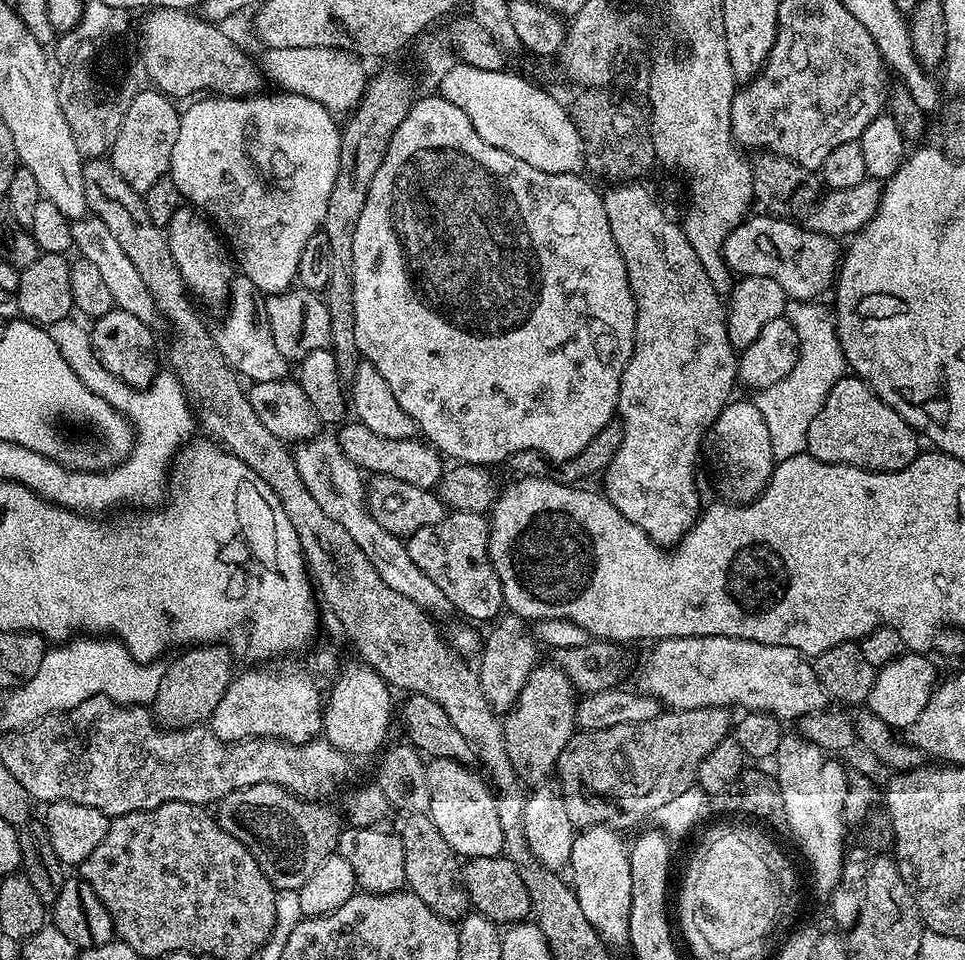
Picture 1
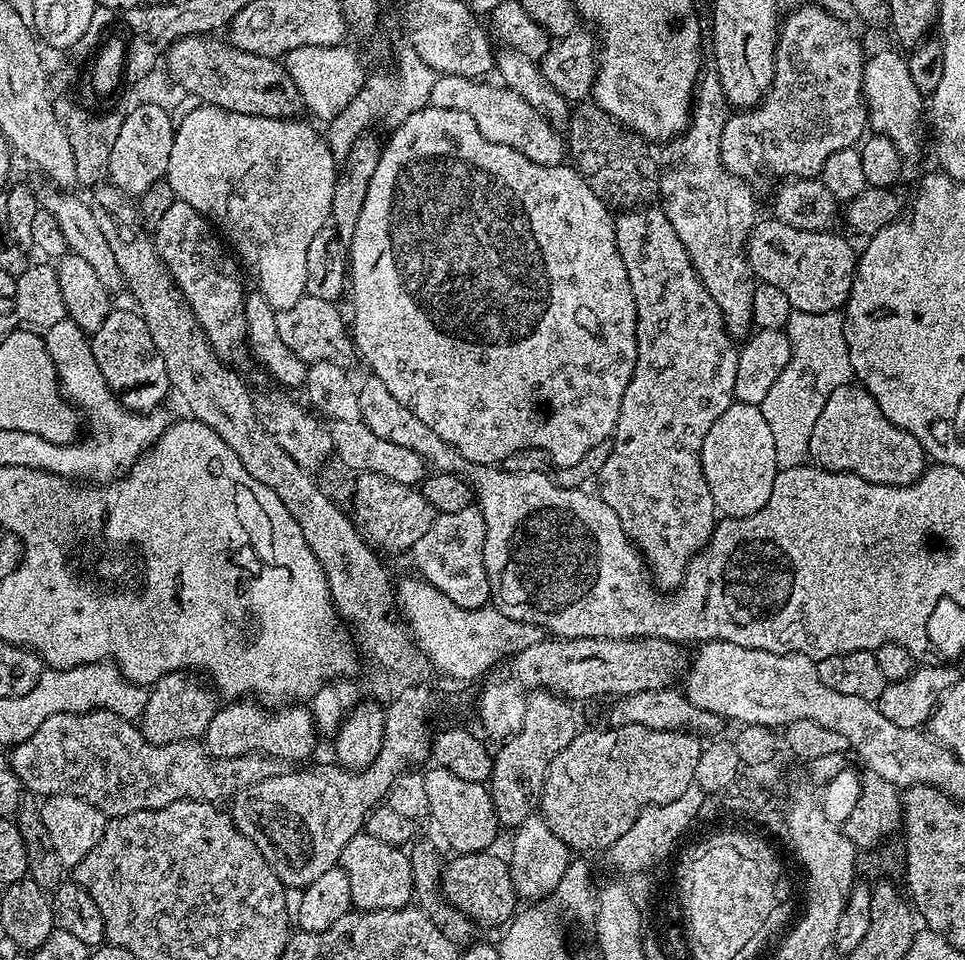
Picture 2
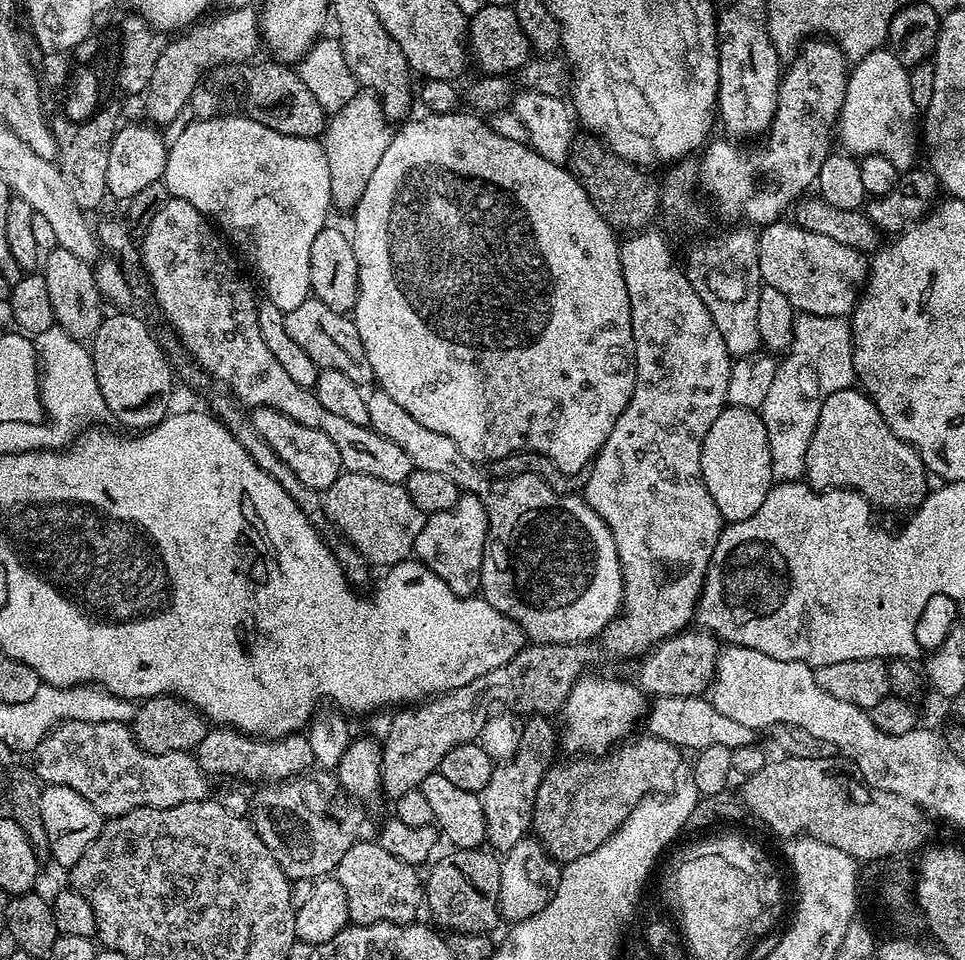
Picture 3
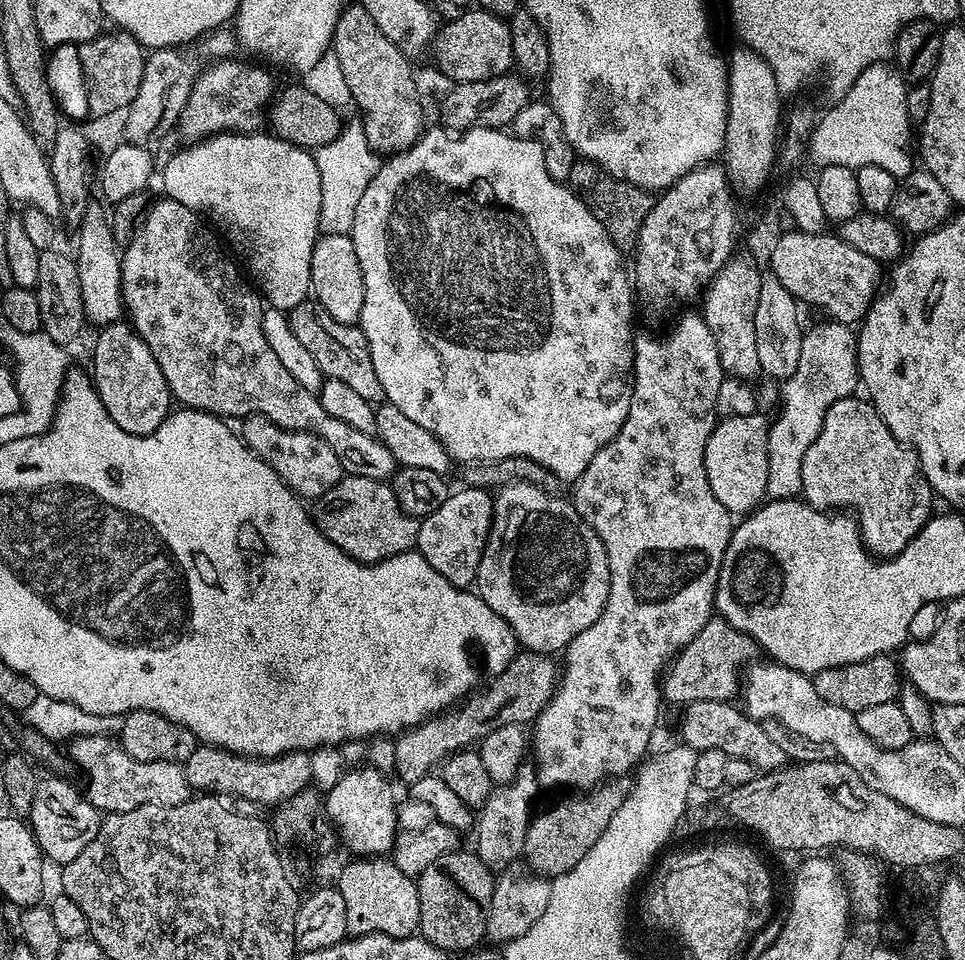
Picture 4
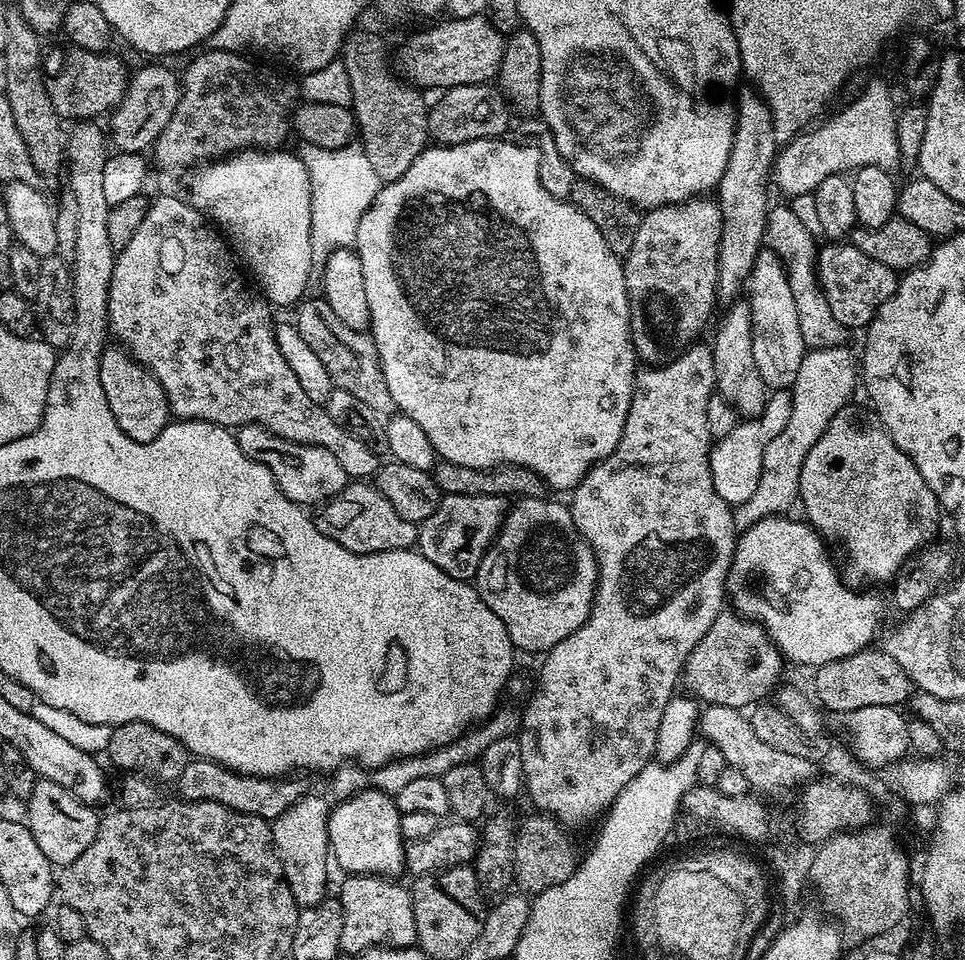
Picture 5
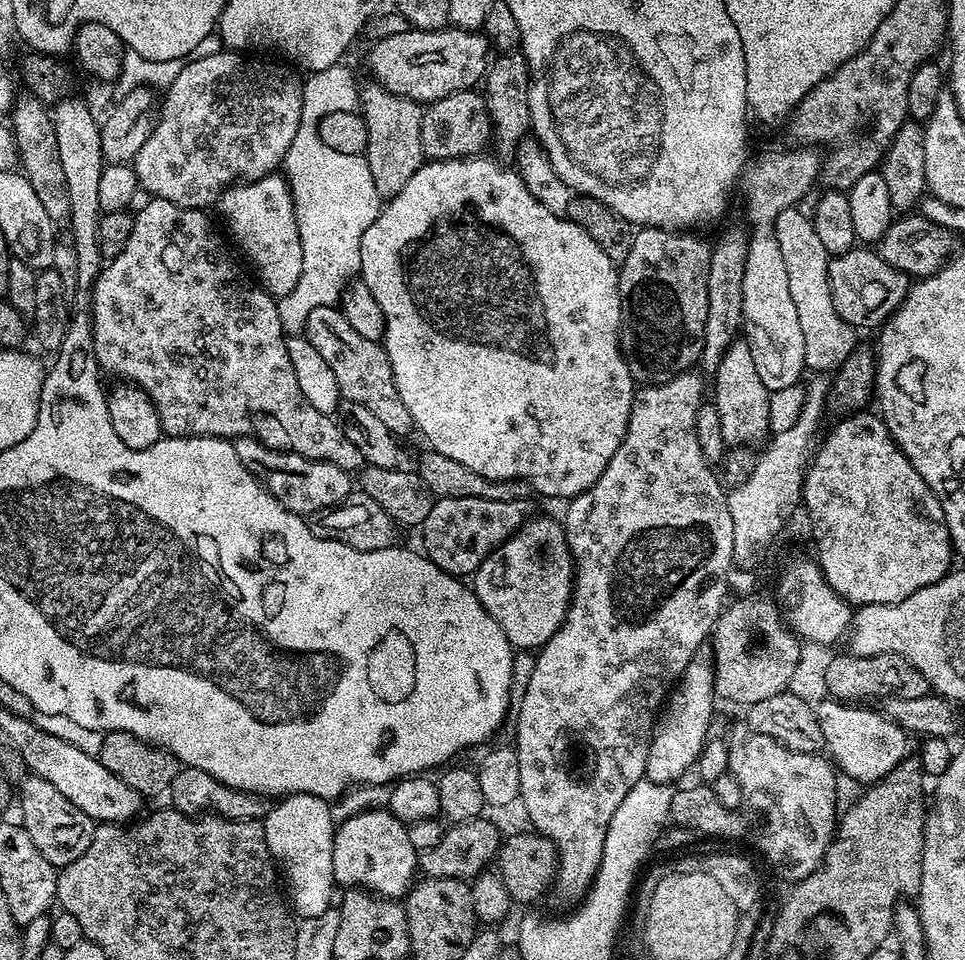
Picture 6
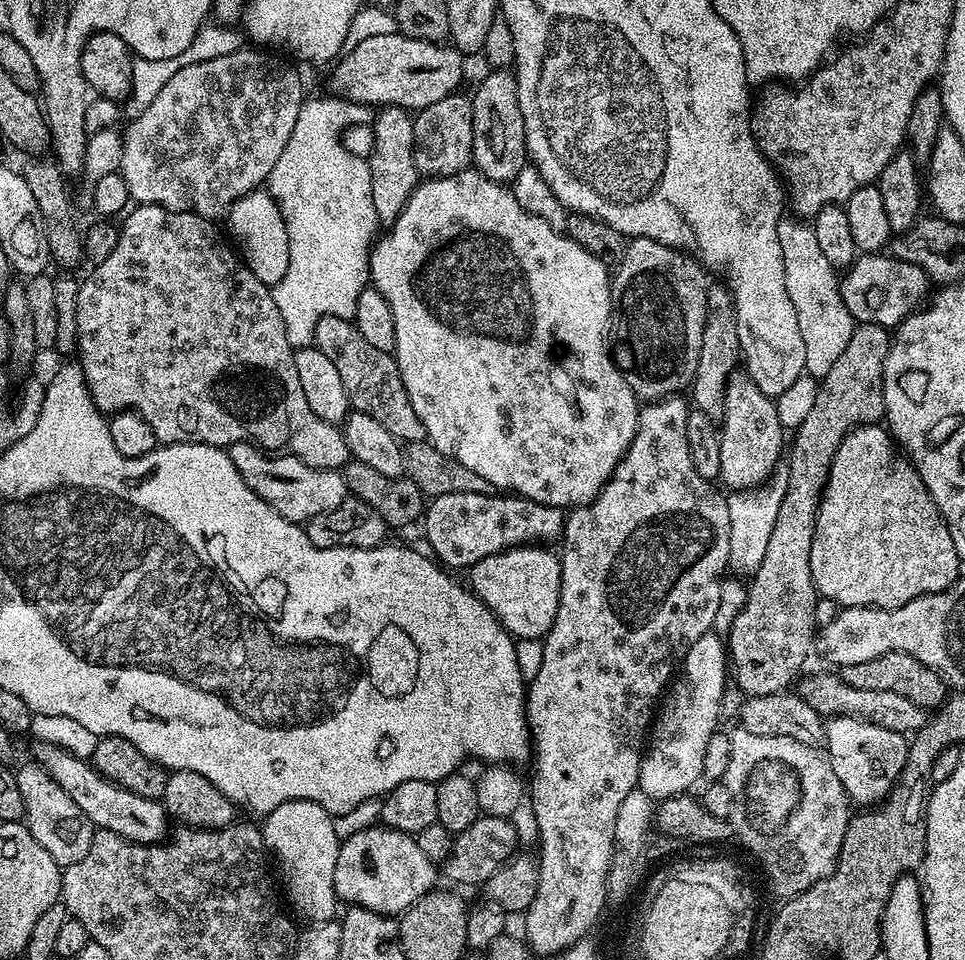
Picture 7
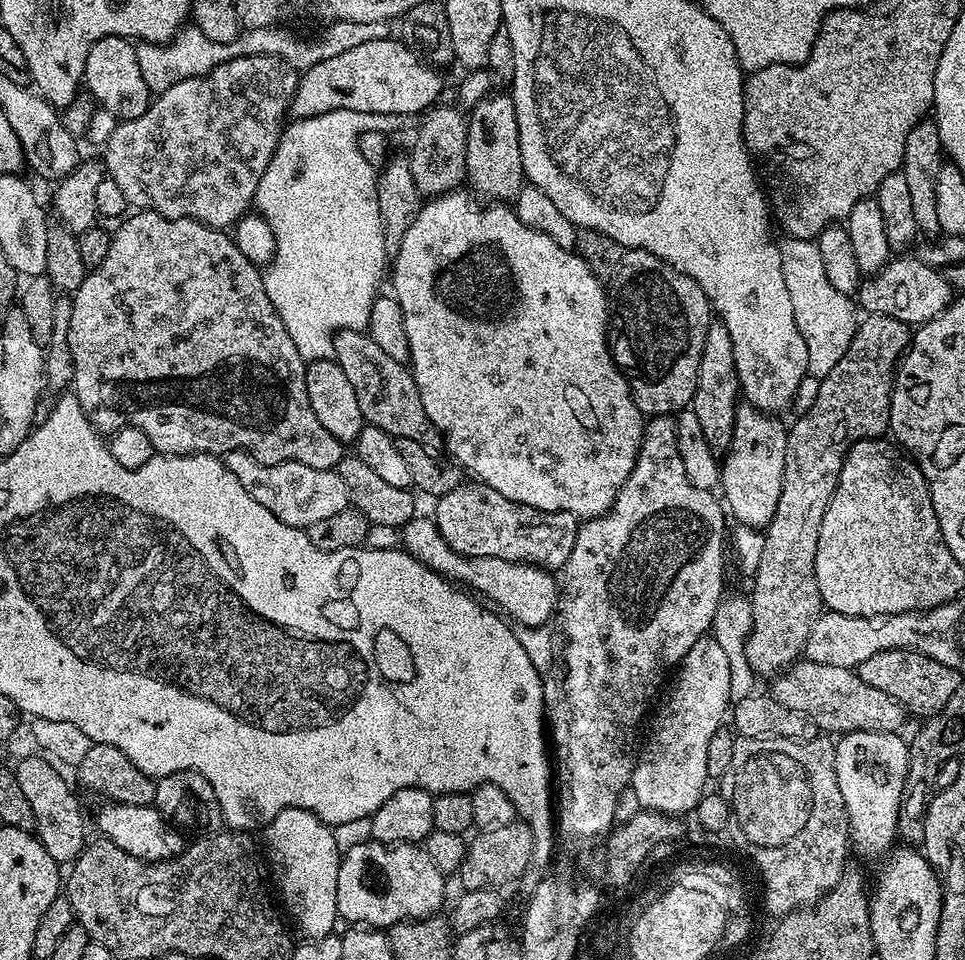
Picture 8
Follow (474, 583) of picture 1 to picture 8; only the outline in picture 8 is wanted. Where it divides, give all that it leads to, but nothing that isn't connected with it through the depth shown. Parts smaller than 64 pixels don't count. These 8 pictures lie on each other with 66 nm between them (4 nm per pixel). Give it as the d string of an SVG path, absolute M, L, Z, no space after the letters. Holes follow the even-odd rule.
M461 482L454 490L439 497L435 501L436 516L434 523L442 538L460 556L485 556L486 558L506 558L506 562L522 562L533 564L539 568L559 570L564 567L566 558L570 558L570 550L574 550L574 538L578 536L581 521L569 512L547 512L534 506L526 506L518 502L510 502L510 498L502 498L498 490L479 482Z

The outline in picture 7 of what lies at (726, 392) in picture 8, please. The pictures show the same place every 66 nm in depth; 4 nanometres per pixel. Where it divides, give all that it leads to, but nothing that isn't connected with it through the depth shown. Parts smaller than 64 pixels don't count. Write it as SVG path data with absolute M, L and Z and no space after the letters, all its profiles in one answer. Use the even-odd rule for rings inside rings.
M713 283L706 298L706 326L702 329L702 350L698 354L698 370L694 374L690 389L690 400L695 411L704 412L713 418L723 417L726 382L733 372L737 371L741 360L738 318L732 291L727 283Z

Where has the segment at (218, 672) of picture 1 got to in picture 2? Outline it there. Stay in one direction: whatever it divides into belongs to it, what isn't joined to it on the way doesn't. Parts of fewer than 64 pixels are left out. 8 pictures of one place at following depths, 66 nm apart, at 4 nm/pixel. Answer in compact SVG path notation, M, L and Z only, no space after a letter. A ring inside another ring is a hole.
M171 672L151 685L146 710L142 710L138 727L151 744L173 744L187 740L199 741L210 726L218 707L217 697L211 687L199 684L195 675L187 672Z

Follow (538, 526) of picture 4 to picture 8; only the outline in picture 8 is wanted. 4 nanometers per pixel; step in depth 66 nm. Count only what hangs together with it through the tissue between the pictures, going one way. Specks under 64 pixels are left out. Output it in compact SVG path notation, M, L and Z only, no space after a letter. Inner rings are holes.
M413 518L411 522L404 525L402 529L403 551L408 552L418 562L422 562L444 579L451 580L481 597L484 595L485 601L493 600L493 602L488 602L495 605L505 617L511 618L513 621L516 619L517 625L538 628L553 619L558 595L558 580L549 569L522 562L506 562L506 558L460 556L444 541L442 534L436 529L436 525L431 519L420 519Z

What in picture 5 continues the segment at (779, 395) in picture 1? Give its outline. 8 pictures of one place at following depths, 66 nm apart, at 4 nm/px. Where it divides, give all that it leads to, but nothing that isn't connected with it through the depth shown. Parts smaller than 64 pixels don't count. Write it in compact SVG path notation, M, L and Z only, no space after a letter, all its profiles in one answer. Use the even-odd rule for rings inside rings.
M848 346L833 348L813 348L805 351L802 366L798 366L798 378L790 389L793 409L790 422L783 427L779 435L771 439L762 454L761 477L758 486L748 501L735 509L737 529L743 530L771 516L778 516L789 511L788 507L800 499L800 479L802 462L810 454L810 446L822 438L822 430L830 426L830 418L838 410L849 407L852 391L858 388L858 360L852 357Z

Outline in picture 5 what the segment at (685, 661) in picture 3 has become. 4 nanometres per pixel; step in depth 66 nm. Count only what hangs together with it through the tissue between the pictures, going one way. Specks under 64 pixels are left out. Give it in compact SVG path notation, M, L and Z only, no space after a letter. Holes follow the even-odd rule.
M725 610L714 618L714 626L702 634L698 646L694 646L690 658L686 658L682 684L705 705L717 704L748 710L771 697L768 695L772 687L774 692L781 683L780 671L784 667L786 661L780 655L780 648L768 637L762 625L744 619L735 610Z

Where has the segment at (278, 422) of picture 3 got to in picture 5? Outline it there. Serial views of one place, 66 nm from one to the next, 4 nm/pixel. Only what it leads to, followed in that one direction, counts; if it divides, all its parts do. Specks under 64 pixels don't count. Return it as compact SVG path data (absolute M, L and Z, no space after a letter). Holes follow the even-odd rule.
M257 424L237 428L234 435L238 442L238 450L242 450L246 458L266 466L266 470L274 474L274 482L278 482L282 494L286 494L290 502L301 506L319 506L325 500L333 500L350 482L338 458L334 458L334 454L330 454L330 450L326 450L321 444L290 442Z

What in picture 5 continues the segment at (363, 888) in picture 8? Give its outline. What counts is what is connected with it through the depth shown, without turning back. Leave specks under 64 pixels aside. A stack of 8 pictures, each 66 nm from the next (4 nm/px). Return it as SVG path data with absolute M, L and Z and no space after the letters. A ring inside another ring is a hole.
M370 787L356 792L346 800L341 800L328 813L328 842L330 856L341 868L344 874L363 874L366 876L399 877L399 872L405 871L404 849L406 841L400 825L401 812L398 810L395 799L391 795Z

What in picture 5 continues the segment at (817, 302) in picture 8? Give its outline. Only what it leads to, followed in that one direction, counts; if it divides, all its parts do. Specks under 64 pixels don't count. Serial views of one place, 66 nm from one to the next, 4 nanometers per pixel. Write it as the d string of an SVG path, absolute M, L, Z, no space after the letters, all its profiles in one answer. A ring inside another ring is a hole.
M773 205L768 212L765 228L767 241L773 252L780 257L781 263L788 270L787 280L790 282L790 292L794 297L795 309L798 312L799 330L802 333L807 349L833 348L843 345L847 340L848 330L842 326L826 302L821 289L819 275L815 266L818 262L818 243L802 220L801 216L786 206Z

